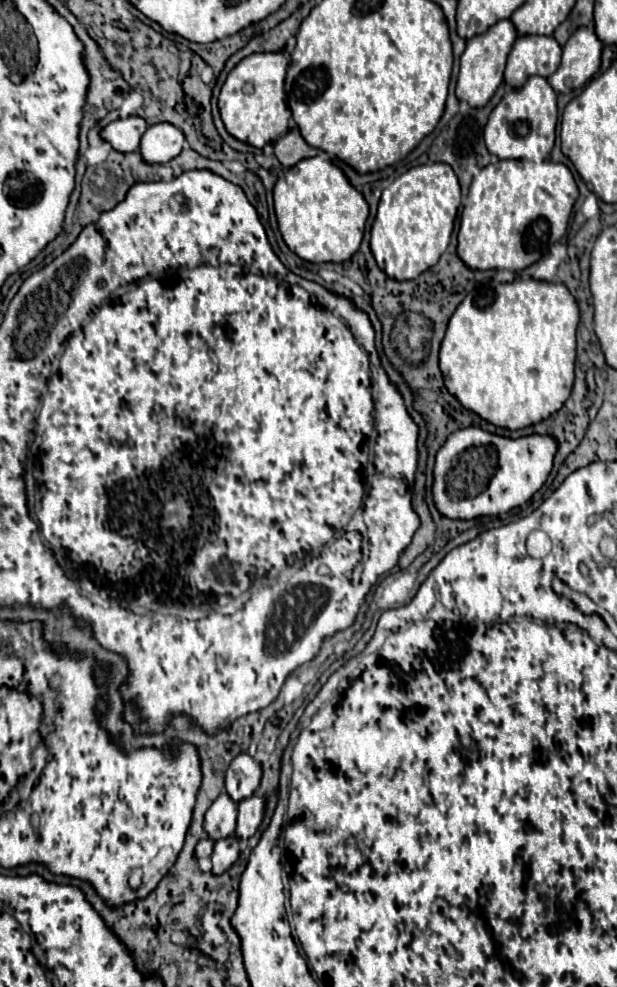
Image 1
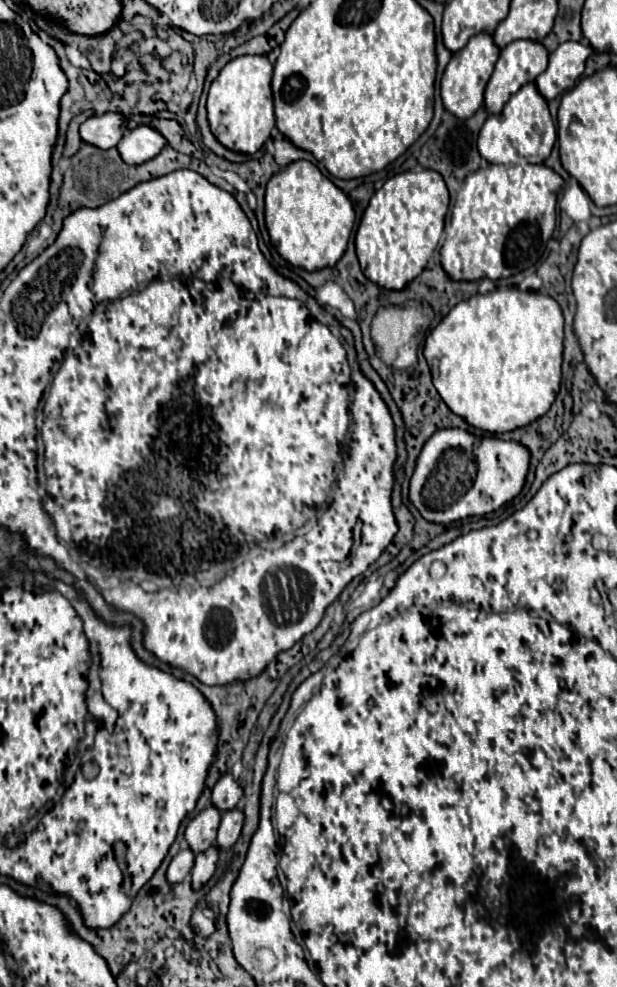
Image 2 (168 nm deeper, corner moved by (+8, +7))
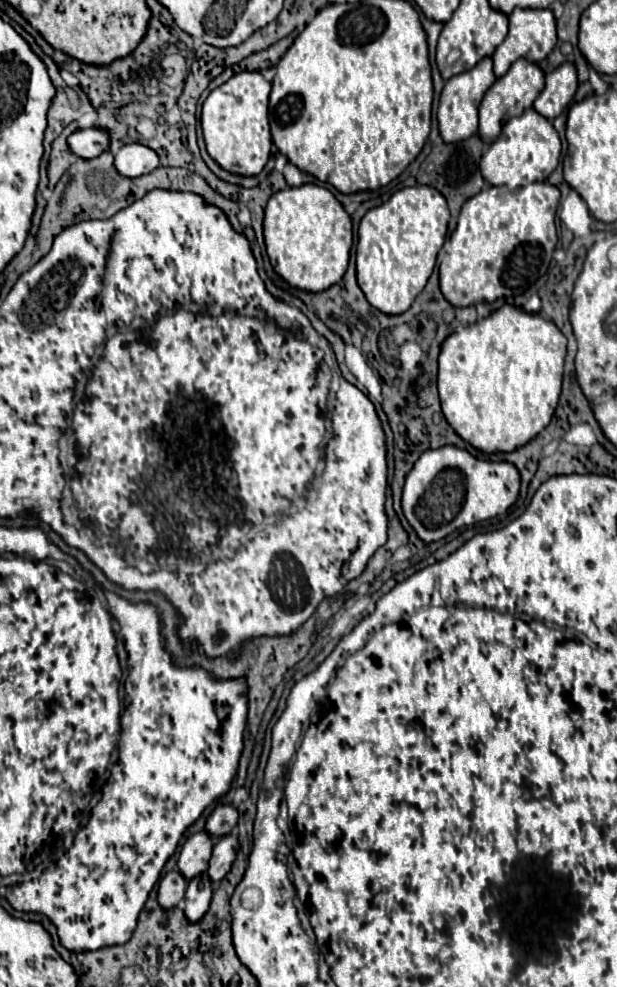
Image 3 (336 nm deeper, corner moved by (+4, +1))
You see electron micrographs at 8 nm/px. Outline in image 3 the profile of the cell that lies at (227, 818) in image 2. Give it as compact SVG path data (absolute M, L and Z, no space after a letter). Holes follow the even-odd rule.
M224 835L214 841L210 865L206 871L210 881L224 879L224 875L230 871L232 861L236 859L236 851L238 851L238 839L234 835Z

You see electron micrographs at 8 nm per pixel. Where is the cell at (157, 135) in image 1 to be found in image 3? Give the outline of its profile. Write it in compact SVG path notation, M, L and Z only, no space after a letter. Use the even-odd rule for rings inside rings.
M130 143L130 145L124 145L114 155L114 167L120 175L134 179L134 177L152 173L156 167L160 167L160 161L152 149L140 143Z

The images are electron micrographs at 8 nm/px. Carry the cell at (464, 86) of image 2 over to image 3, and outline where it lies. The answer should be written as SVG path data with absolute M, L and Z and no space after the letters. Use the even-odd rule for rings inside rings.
M482 59L474 69L460 73L446 81L442 95L440 95L440 107L438 107L438 127L440 135L446 143L458 143L464 139L470 139L478 129L478 107L490 89L490 85L496 81L496 75L492 71L492 59Z

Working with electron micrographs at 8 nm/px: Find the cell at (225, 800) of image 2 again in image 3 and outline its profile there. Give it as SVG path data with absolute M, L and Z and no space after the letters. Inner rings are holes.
M218 805L206 821L206 833L210 837L224 837L232 833L238 821L238 811L232 805Z

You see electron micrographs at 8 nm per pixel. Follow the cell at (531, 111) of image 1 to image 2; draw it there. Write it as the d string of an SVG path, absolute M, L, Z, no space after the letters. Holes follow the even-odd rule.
M534 83L522 85L518 93L514 93L504 109L498 115L490 115L484 121L478 137L478 151L488 163L508 165L508 163L542 163L556 141L556 127L548 111L548 103Z

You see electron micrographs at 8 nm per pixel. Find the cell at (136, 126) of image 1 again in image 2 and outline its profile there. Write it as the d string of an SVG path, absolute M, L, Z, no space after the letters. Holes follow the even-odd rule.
M104 113L86 119L80 125L80 137L86 143L92 143L100 149L110 149L120 143L124 133L128 131L126 119L120 113Z

